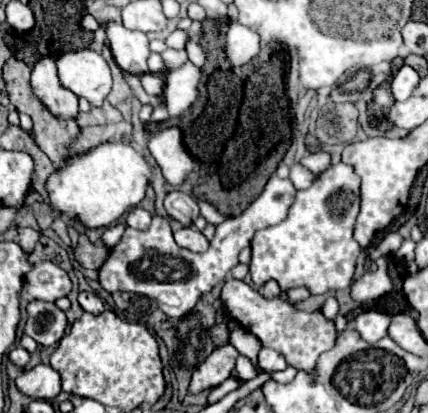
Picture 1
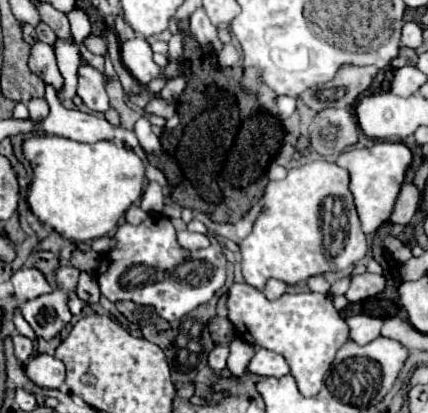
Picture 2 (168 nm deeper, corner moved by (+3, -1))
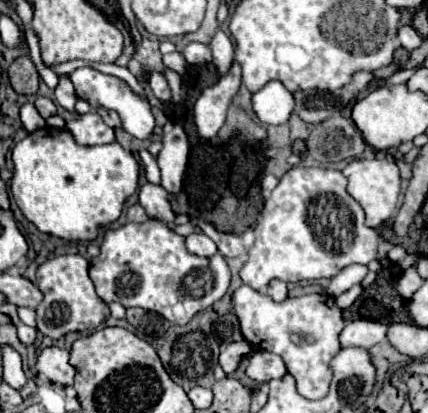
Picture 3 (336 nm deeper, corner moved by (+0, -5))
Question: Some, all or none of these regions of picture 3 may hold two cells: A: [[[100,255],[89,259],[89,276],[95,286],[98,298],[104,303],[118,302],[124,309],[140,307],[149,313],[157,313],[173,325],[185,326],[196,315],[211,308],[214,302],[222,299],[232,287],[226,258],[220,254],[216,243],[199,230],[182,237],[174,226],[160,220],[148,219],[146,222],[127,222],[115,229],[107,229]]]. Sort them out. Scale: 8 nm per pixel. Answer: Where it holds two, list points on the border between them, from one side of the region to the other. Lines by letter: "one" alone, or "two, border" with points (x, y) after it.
A: two, border (185, 237), (185, 247), (192, 254), (208, 257), (219, 251)

